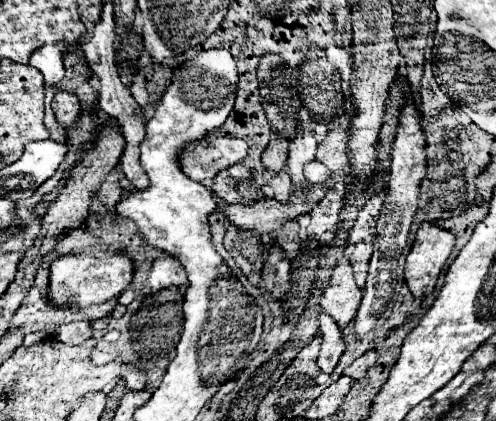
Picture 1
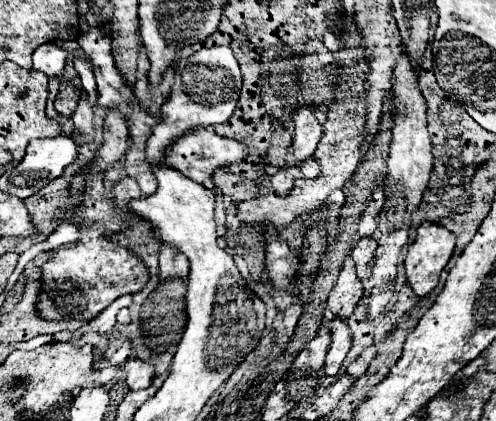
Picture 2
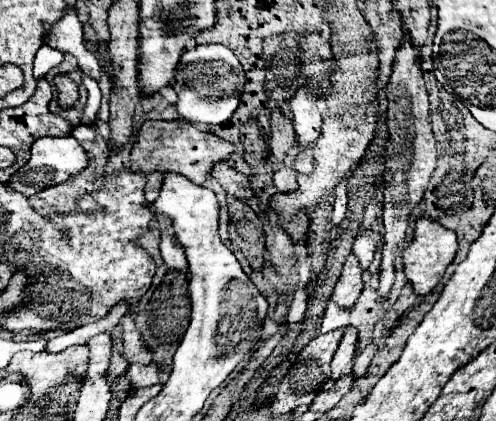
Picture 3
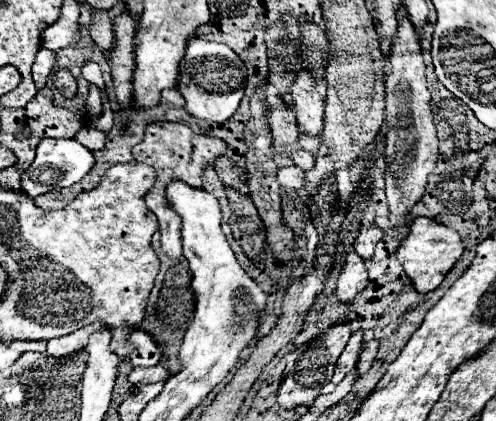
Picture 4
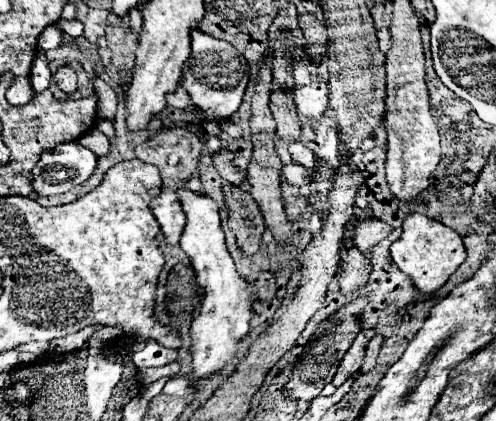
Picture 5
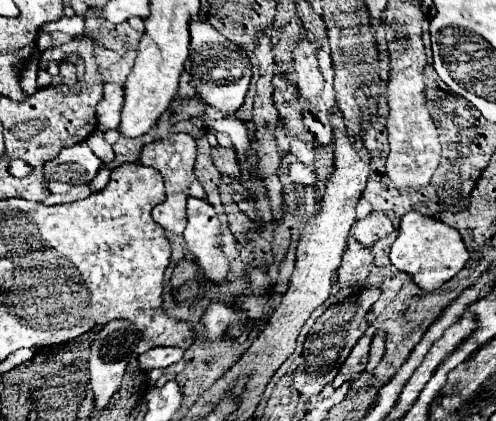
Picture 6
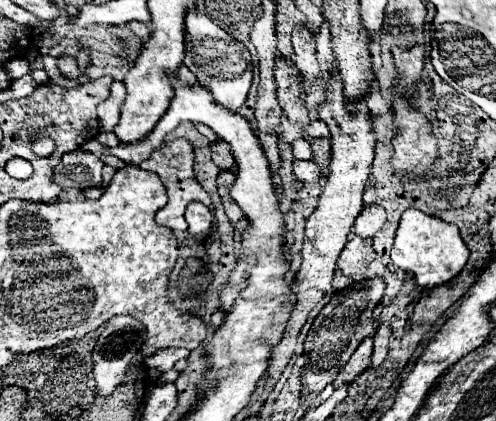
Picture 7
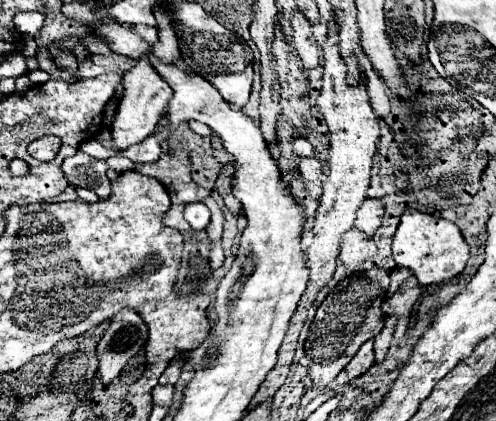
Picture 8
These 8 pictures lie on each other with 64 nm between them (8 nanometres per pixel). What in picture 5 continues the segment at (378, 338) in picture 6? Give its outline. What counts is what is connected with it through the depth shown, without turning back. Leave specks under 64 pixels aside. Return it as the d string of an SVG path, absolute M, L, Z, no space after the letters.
M376 334L370 342L368 342L368 348L366 348L366 354L364 354L364 364L360 368L360 372L370 372L376 364L376 358L378 358L378 352L380 352L380 344L382 344L382 336Z

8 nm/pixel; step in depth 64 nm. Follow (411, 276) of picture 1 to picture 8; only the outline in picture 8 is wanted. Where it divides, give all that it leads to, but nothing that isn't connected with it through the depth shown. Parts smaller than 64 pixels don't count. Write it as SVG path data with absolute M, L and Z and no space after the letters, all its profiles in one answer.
M406 208L400 216L400 226L394 234L392 256L398 266L412 270L420 286L428 286L428 284L442 284L458 276L466 266L470 248L454 222Z

